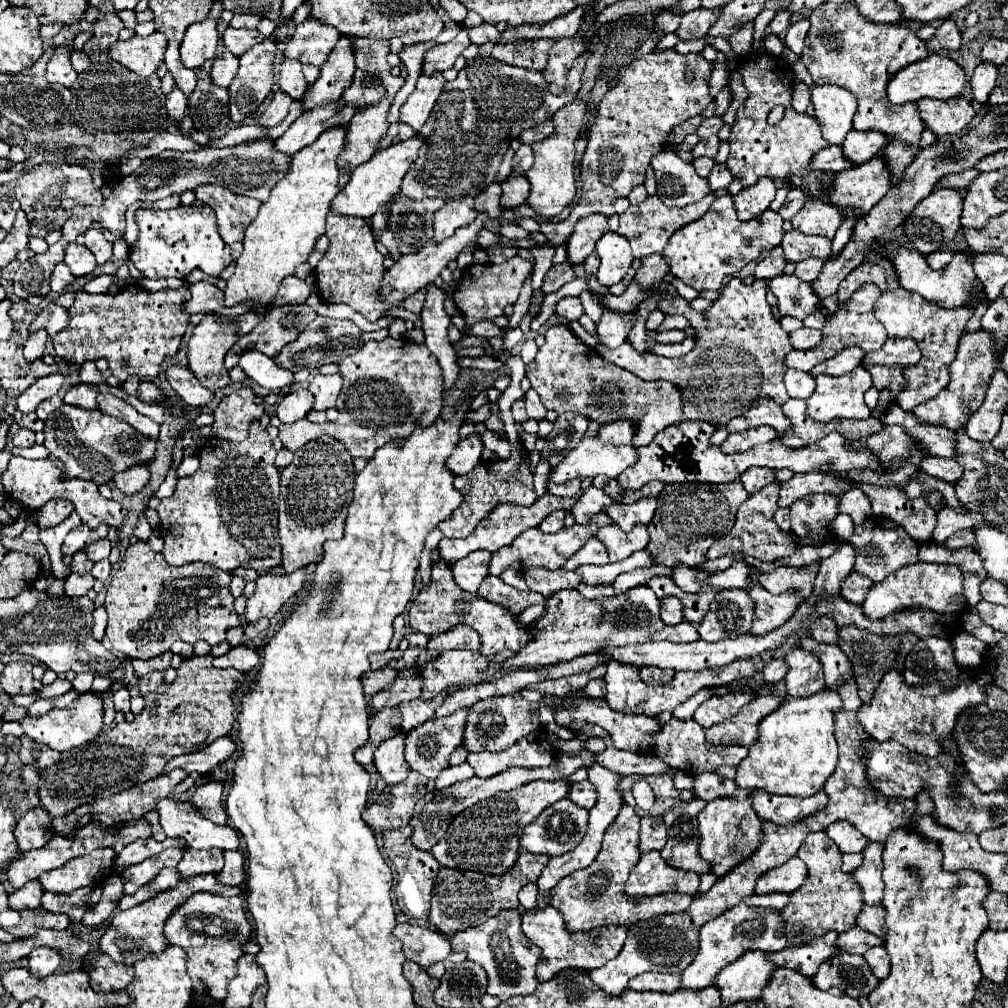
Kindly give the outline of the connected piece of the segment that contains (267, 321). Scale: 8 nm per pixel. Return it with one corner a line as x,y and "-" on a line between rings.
287,304
273,308
259,326
255,326
247,336
241,336
233,348
225,356
225,368
231,370
237,366
241,354
247,348
255,348
267,356
275,356
277,350
287,346
289,342
295,342
295,338
307,328
309,322
313,322
317,316
315,310
309,310
305,304

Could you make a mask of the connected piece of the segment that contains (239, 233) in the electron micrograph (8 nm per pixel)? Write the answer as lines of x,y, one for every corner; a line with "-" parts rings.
217,184
197,186
193,194
199,202
205,202
213,208
217,216
219,236
225,244
231,246
231,256
235,262
243,250
243,232
257,216
261,202
249,196
235,194
229,188
221,188

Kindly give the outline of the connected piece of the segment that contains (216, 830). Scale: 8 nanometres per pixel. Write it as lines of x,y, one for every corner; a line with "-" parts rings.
163,798
157,804
161,826
169,838
183,838
189,848
207,850
237,850
239,834
231,826
217,826
209,818
203,818
189,802

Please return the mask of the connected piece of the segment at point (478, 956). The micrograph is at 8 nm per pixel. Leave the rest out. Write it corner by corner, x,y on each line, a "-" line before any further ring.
503,910
499,916
489,918
485,924
469,928
465,932
457,932
449,938
453,944
453,952
467,952
469,960
479,962
485,968
489,976
487,992
497,996
499,1000
533,994
539,984
535,976
535,966
539,962
539,946
531,944
531,940
523,934
519,926
519,914
519,910

